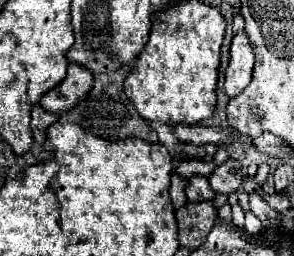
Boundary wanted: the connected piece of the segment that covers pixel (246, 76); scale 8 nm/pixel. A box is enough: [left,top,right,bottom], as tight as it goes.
[224,31,256,97]

